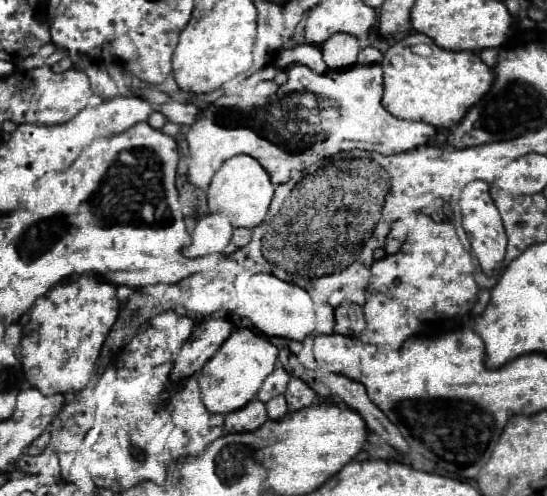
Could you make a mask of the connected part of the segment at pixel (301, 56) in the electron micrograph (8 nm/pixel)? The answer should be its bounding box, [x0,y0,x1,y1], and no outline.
[277,45,327,73]

